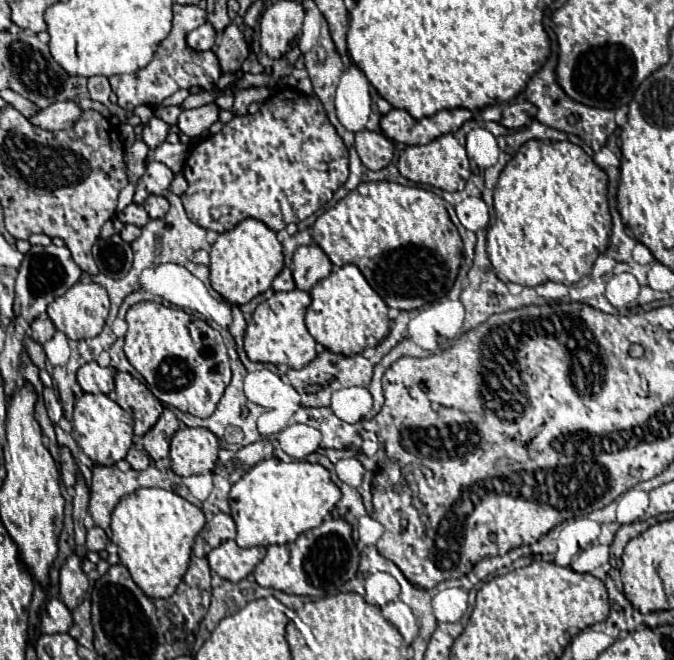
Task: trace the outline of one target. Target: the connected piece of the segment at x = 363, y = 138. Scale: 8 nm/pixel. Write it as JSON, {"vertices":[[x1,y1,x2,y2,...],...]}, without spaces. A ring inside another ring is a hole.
{"vertices":[[362,130,356,134,356,152,368,170,382,170,392,162,394,146,384,134]]}

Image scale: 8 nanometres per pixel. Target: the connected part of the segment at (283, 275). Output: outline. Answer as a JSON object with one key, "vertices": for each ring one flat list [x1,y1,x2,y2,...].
{"vertices":[[284,268,272,282,272,288,274,292,280,292,280,290,294,290,294,280,292,280,292,272,288,268]]}

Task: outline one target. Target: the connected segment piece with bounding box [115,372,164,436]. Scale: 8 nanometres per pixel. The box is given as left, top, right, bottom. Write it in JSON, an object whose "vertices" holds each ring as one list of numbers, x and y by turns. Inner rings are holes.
{"vertices":[[118,372,115,376,116,402,129,410,134,417,134,434,144,436,160,418,164,406,160,400,134,376,128,372]]}

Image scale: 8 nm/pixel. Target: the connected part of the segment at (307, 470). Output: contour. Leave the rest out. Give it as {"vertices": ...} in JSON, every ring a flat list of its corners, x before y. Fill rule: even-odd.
{"vertices":[[268,458,246,472,230,490,230,516,236,524,236,544,240,548,294,542,302,532,316,528,340,500,340,488,320,464,282,462]]}

